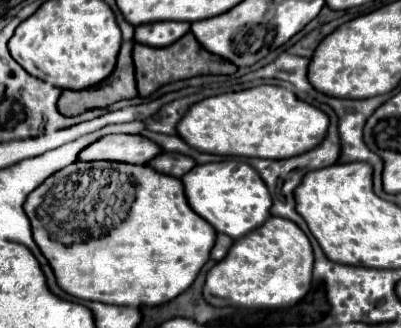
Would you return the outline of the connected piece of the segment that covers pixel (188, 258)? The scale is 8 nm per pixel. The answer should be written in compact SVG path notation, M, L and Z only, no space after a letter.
M76 161L68 167L64 167L62 171L50 175L38 189L34 189L24 203L24 211L32 223L34 241L40 247L42 255L48 259L48 263L56 275L58 287L76 299L100 301L100 303L108 303L108 305L134 305L134 307L150 305L150 307L154 307L154 305L162 305L162 303L176 299L180 293L184 293L194 283L196 275L200 273L200 269L208 261L210 249L212 249L214 239L216 239L214 227L208 221L204 221L200 215L196 215L192 211L192 207L188 205L182 181L176 177L158 173L148 165L130 165L130 163L114 163L114 161L92 161L92 163Z

